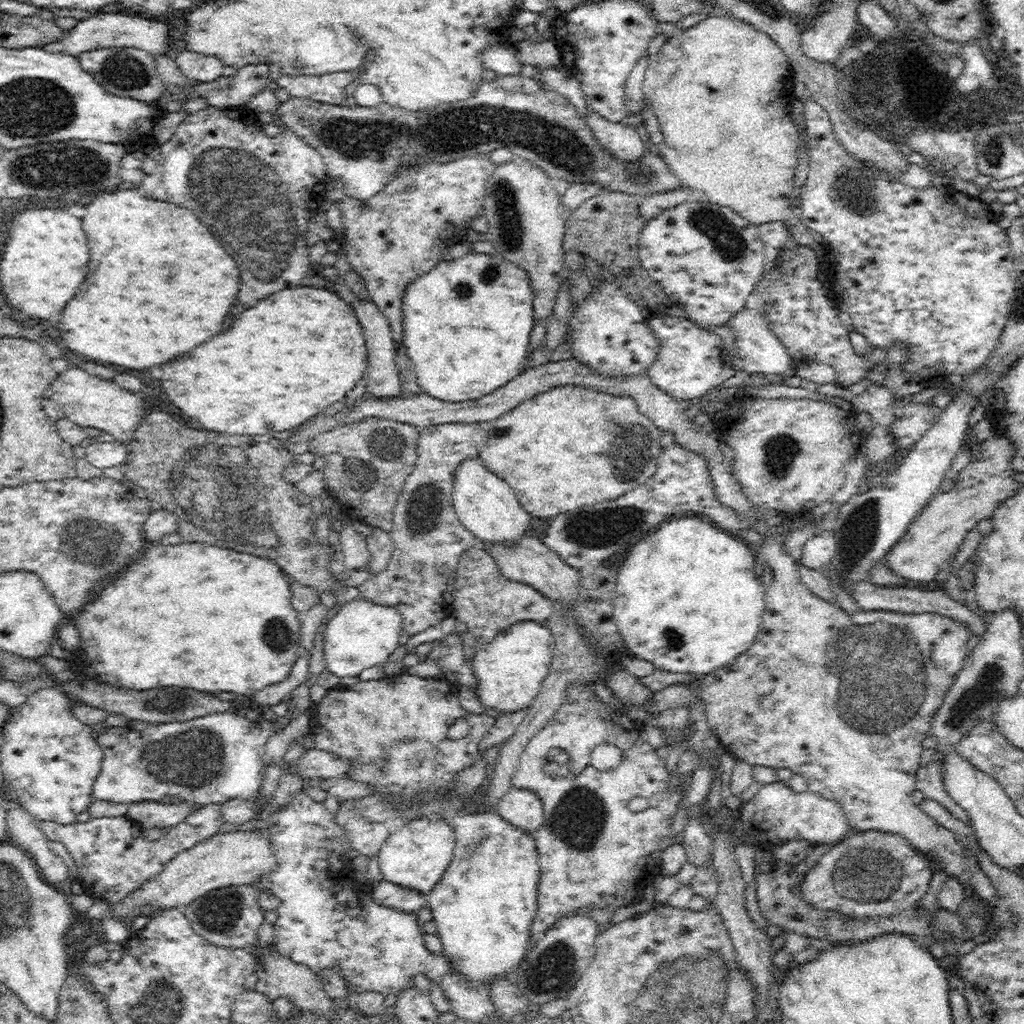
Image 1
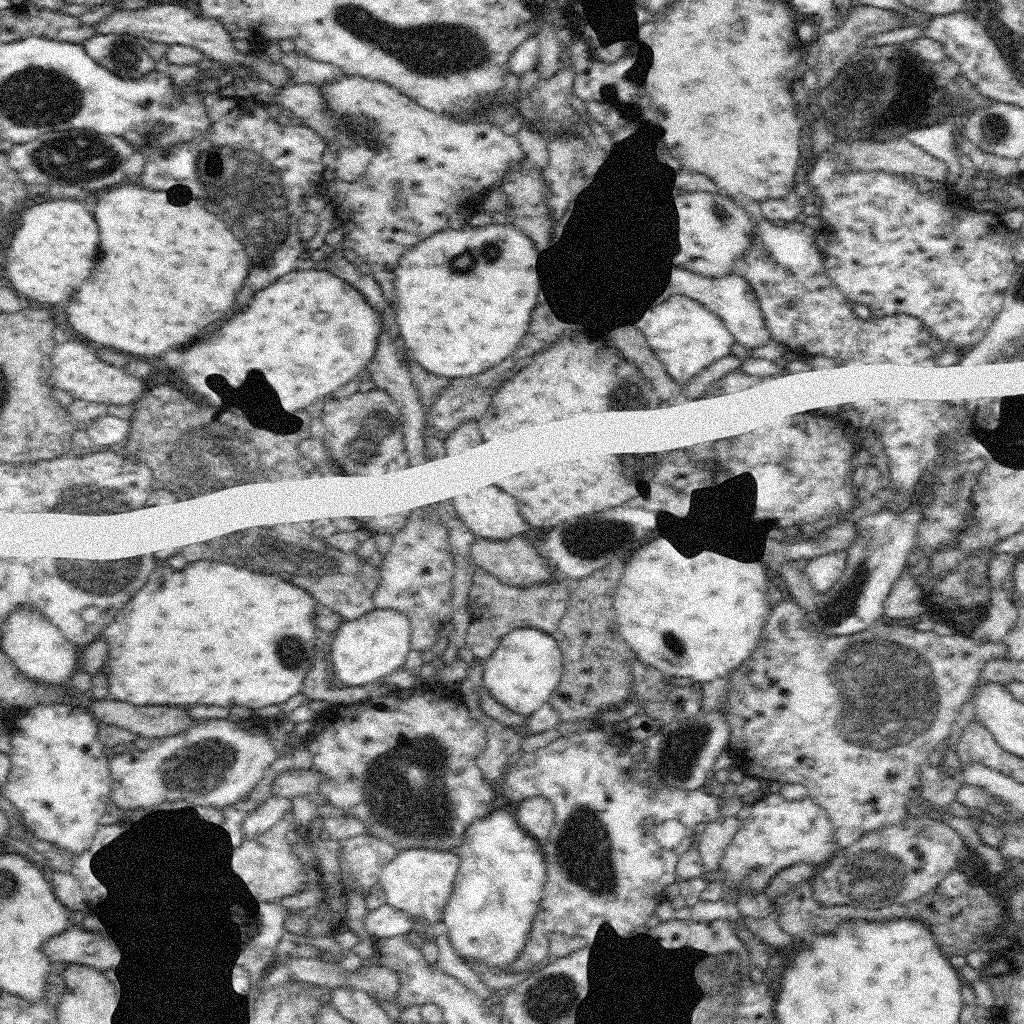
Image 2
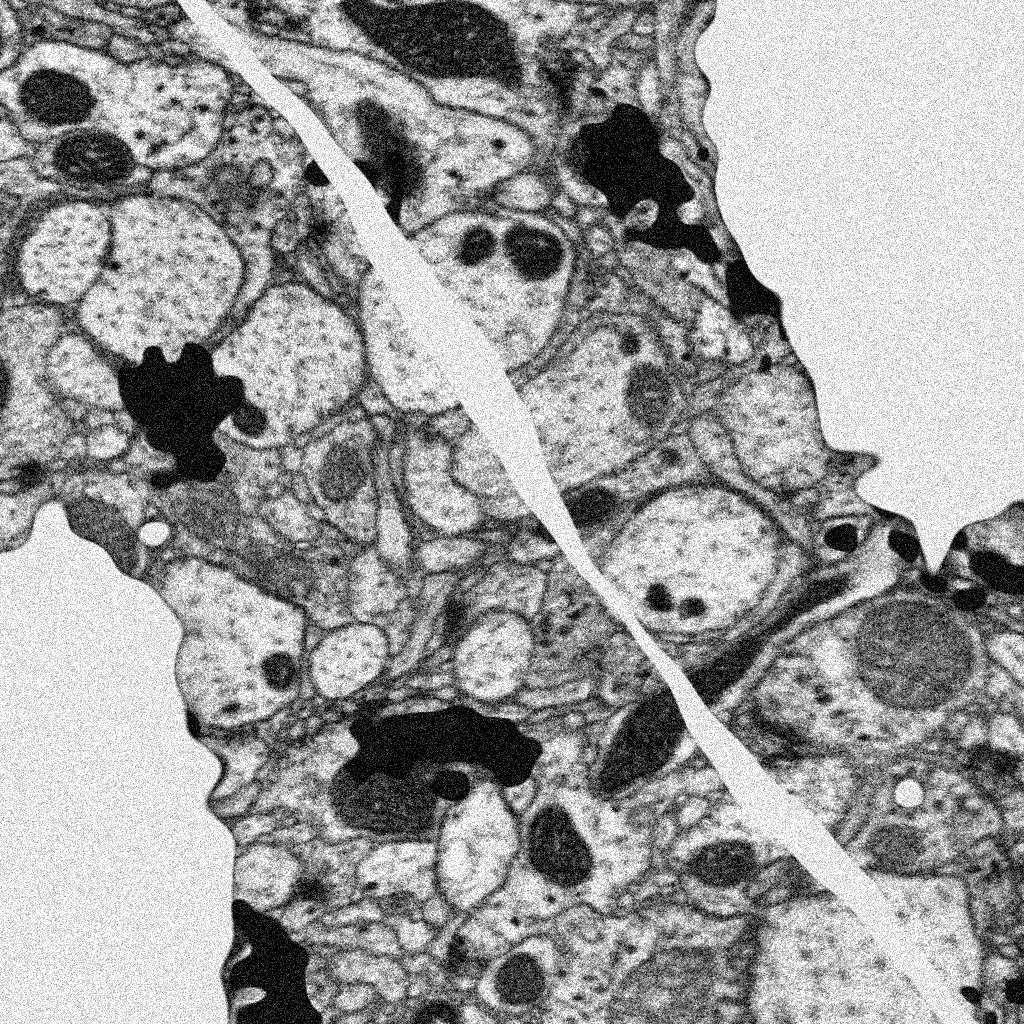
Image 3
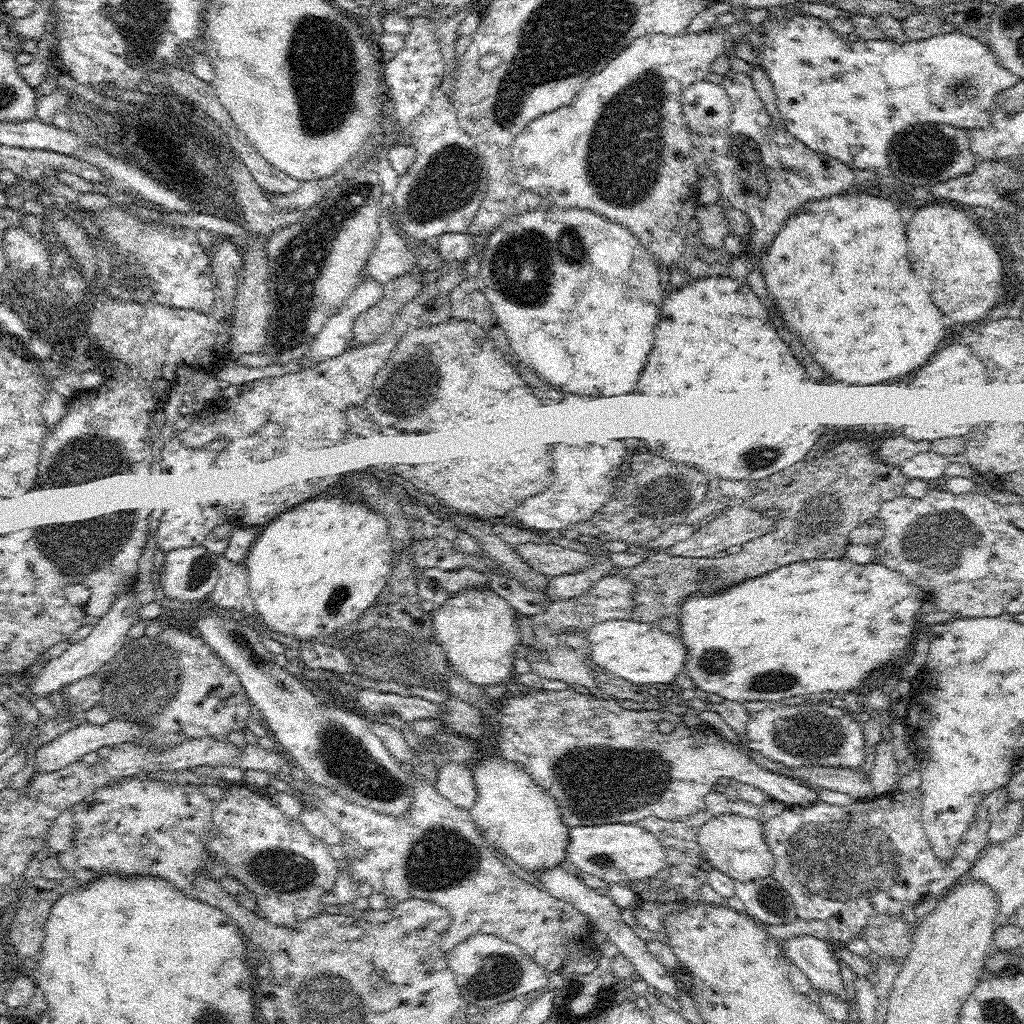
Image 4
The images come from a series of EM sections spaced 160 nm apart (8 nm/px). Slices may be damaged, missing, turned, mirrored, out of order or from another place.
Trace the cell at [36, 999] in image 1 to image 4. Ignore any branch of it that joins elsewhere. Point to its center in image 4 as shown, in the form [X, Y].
[1019, 869]

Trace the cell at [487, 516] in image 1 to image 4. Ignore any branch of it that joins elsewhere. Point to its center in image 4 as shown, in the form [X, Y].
[588, 463]

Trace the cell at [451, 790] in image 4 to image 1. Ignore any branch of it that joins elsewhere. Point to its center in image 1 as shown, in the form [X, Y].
[523, 807]

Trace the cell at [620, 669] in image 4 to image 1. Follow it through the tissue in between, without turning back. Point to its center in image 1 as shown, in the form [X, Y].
[364, 633]

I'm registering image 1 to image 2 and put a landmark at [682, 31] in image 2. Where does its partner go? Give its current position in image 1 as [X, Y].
[685, 50]

